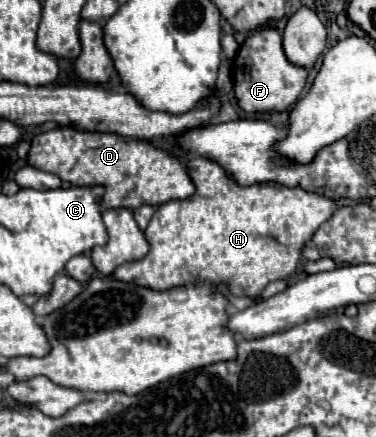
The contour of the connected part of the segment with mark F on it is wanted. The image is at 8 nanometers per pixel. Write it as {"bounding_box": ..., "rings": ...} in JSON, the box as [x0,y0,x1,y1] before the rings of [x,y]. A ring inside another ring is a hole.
{"bounding_box":[230,28,308,114],"rings":[[[276,28],[254,30],[252,36],[240,46],[238,54],[232,60],[230,70],[232,70],[234,94],[236,94],[238,106],[244,112],[260,112],[260,114],[288,110],[302,94],[306,86],[306,76],[308,76],[308,70],[294,66],[286,60],[282,50],[282,36]],[[242,64],[246,64],[246,70],[250,68],[246,74]]]}

